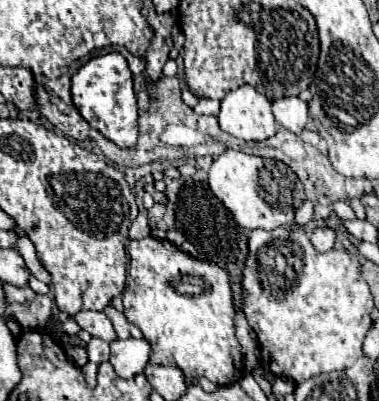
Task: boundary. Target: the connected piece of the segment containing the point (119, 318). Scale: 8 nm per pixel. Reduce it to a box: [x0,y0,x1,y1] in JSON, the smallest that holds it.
[105,305,143,339]

